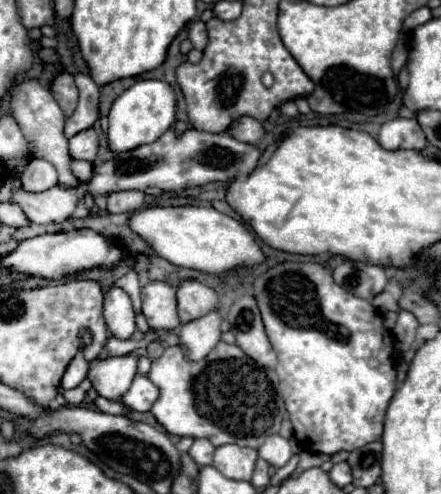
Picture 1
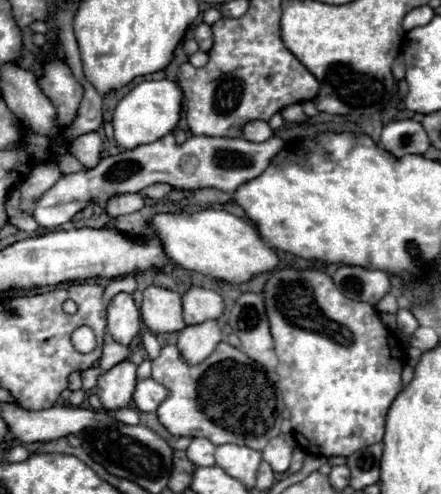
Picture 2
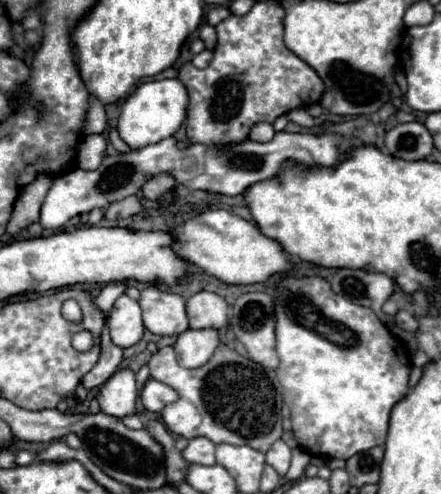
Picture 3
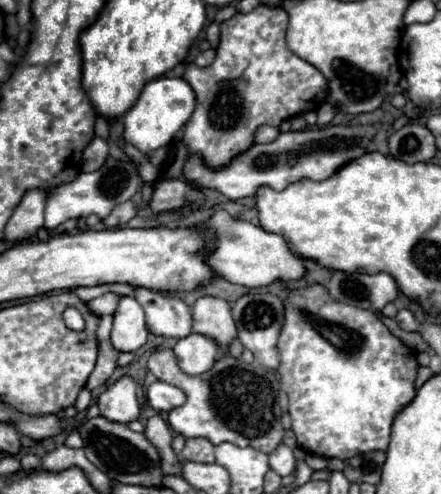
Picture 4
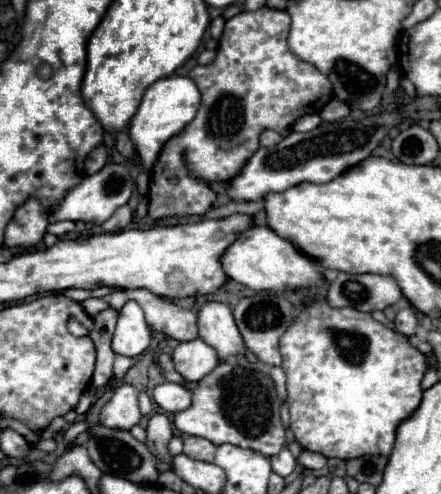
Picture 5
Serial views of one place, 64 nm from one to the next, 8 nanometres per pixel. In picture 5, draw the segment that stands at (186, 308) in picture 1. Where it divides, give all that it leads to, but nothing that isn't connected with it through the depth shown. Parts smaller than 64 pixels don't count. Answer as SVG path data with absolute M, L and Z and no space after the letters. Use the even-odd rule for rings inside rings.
M208 302L198 312L200 338L210 344L224 362L228 356L246 356L246 344L232 320L232 310L222 302Z

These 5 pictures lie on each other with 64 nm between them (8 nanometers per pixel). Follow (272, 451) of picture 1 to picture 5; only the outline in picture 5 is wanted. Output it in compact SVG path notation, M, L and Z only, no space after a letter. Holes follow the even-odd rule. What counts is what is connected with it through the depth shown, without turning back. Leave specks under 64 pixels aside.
M284 448L280 454L272 456L270 462L272 462L272 470L274 470L276 474L284 476L284 478L286 478L288 474L292 474L294 468L296 468L296 458L290 454L288 448Z

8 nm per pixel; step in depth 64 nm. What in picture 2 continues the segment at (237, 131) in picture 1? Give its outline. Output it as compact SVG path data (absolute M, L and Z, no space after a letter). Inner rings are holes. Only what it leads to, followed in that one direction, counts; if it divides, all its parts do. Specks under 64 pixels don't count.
M254 120L252 124L246 124L244 126L244 138L246 140L252 140L252 142L266 142L270 136L272 136L272 128L268 126L268 122L262 122L262 120Z

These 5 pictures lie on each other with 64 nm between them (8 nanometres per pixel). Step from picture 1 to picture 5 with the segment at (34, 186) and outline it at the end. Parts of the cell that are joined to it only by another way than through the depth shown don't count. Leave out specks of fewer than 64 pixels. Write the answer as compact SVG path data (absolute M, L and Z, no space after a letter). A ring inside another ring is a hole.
M36 198L22 204L4 232L4 246L32 250L42 242L42 234L46 234L48 216L42 210Z

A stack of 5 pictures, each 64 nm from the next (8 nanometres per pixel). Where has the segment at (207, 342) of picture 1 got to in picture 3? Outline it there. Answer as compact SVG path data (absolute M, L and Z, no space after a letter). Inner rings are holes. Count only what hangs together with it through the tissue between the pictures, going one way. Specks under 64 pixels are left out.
M188 330L178 336L174 350L178 354L180 366L196 370L208 364L218 346L220 346L220 334L216 330Z

